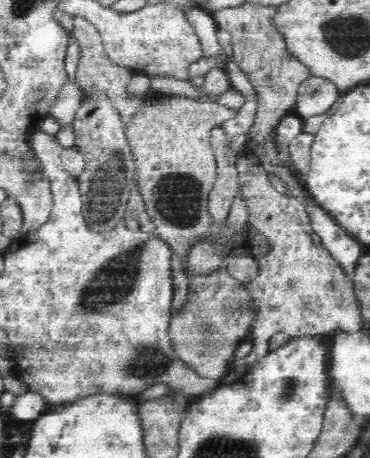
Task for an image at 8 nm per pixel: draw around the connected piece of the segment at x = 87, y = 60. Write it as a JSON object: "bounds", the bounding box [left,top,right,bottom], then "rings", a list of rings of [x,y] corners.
{"bounds":[70,18,155,123],"rings":[[[74,18],[73,29],[70,30],[71,36],[75,38],[77,46],[81,49],[81,55],[78,60],[77,69],[77,83],[79,87],[84,90],[85,94],[91,92],[91,90],[96,90],[96,92],[104,92],[113,102],[115,108],[119,111],[122,119],[127,123],[131,120],[131,116],[139,110],[139,108],[146,106],[145,100],[150,99],[150,96],[154,95],[155,92],[149,90],[145,97],[133,97],[132,99],[127,99],[125,97],[125,88],[127,82],[132,78],[133,74],[124,68],[119,68],[110,62],[109,57],[105,55],[106,46],[102,43],[101,36],[98,31],[90,24],[87,20],[83,18]]]}

